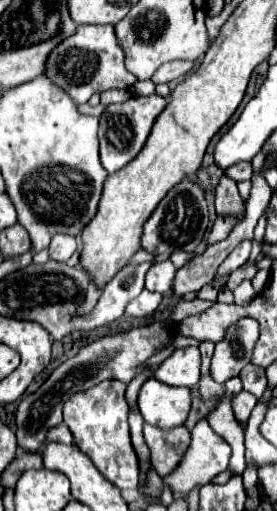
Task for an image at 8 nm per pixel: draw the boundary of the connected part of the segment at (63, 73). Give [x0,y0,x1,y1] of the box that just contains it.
[45,26,137,104]

